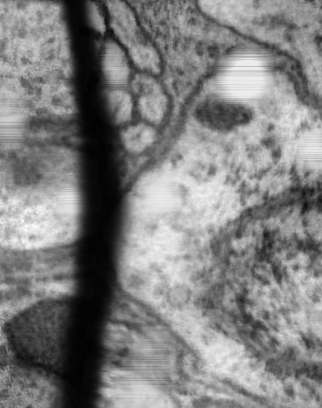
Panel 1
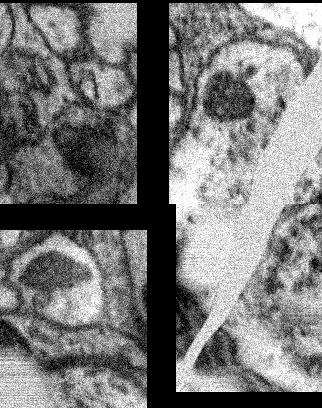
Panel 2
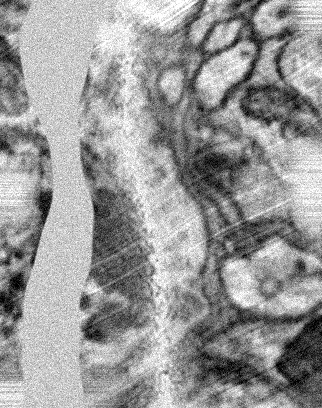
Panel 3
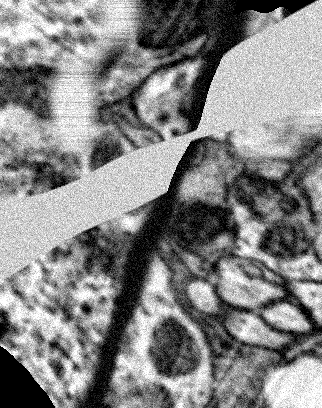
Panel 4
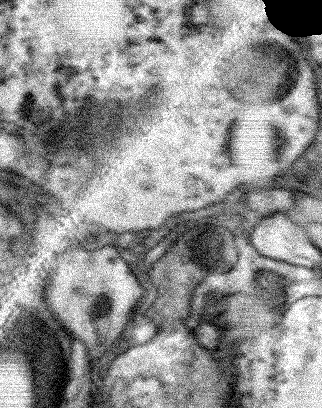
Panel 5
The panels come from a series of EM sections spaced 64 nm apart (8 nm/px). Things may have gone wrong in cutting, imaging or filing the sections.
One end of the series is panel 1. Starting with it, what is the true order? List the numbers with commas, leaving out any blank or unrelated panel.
1, 2, 4, 5, 3

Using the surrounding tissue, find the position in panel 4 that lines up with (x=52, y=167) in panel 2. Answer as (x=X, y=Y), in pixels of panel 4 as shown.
(x=205, y=189)

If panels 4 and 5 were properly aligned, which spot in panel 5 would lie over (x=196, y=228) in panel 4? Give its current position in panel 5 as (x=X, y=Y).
(x=203, y=241)

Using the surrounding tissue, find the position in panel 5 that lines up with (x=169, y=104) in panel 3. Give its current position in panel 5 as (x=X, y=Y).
(x=266, y=205)

